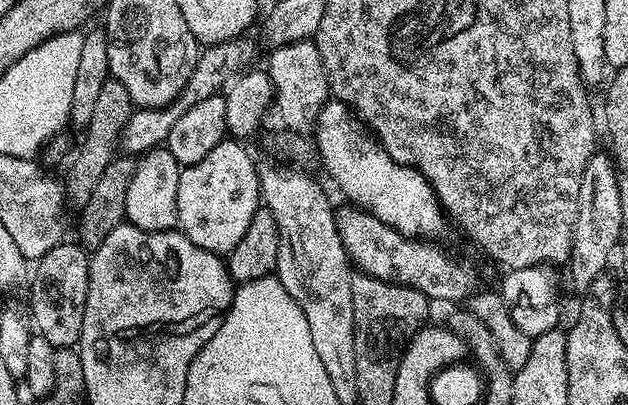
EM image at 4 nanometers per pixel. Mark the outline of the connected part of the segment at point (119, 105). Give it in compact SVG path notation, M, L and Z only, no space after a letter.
M106 79L92 107L90 122L84 127L86 138L83 139L82 146L79 147L78 154L75 155L74 162L66 173L66 179L64 178L65 200L70 209L79 211L88 203L100 175L119 152L120 138L131 112L132 102L128 91L124 91L124 83Z

